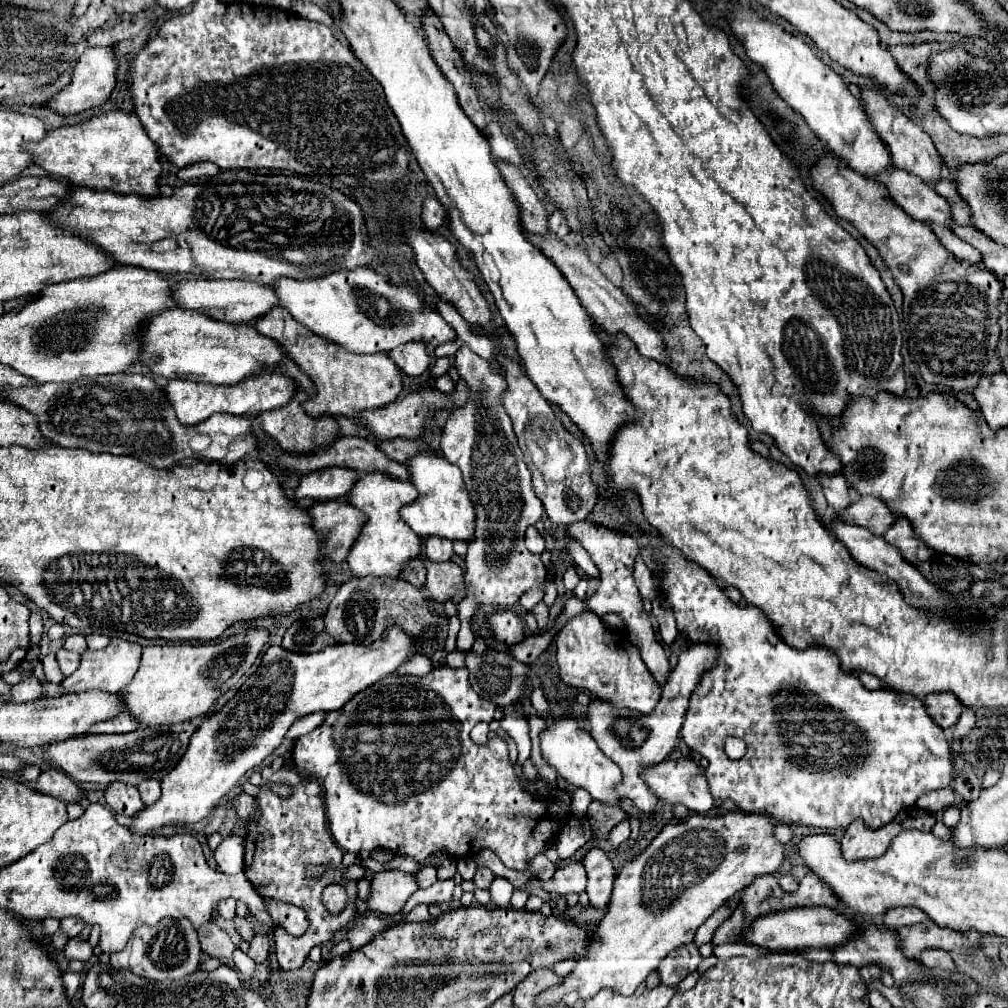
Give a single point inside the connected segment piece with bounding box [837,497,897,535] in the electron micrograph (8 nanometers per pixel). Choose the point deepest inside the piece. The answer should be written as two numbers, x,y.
869,512

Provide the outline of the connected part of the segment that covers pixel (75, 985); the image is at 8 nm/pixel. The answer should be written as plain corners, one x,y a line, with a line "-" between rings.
63,973
63,983
65,983
65,993
71,999
80,987
80,973

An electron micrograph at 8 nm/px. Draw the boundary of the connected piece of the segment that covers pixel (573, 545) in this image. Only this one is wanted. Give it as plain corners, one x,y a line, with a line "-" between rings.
569,539
569,543
565,545
565,553
567,553
587,575
595,575
595,573
597,573
597,577
599,577
599,571
595,569
595,563
591,561
591,557
587,555
587,551
585,551
575,539

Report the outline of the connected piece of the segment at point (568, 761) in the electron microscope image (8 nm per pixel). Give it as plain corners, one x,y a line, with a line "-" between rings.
563,715
557,719
545,719
545,729
539,733
541,753
547,765
557,769
557,773
573,787
583,787
591,793
593,799
599,799
609,805
617,805
619,797
613,793
613,787
621,781
619,767
597,747
595,739
581,727
579,719

